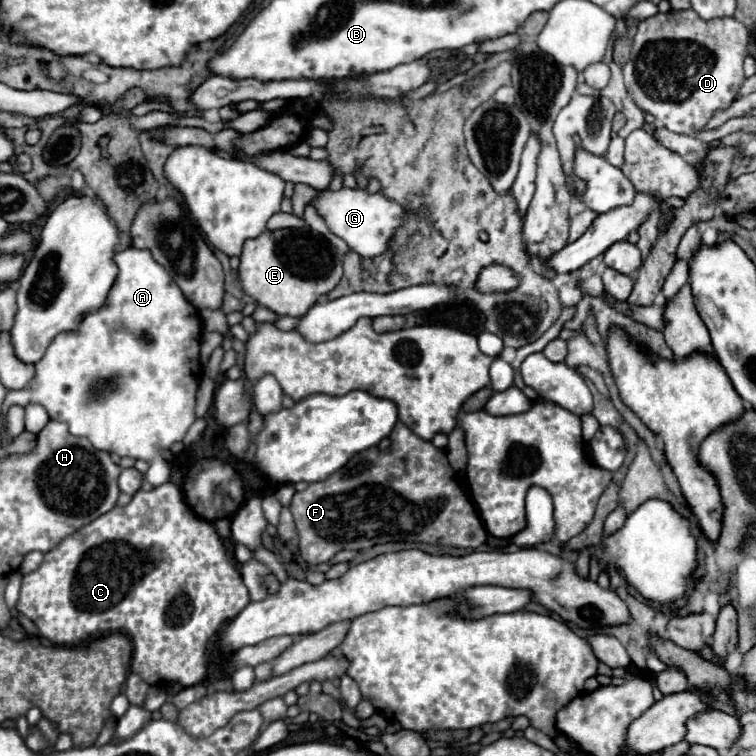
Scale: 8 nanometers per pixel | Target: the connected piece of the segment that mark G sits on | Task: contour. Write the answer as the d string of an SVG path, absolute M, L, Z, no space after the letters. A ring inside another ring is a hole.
M342 185L342 189L332 191L322 189L316 193L316 197L310 201L310 205L316 209L316 213L324 219L326 227L340 239L348 243L352 251L356 251L364 259L374 259L382 255L388 247L396 231L406 223L408 215L416 215L420 211L406 209L406 205L398 205L398 201L386 197L384 193L368 193L366 189L352 189Z

